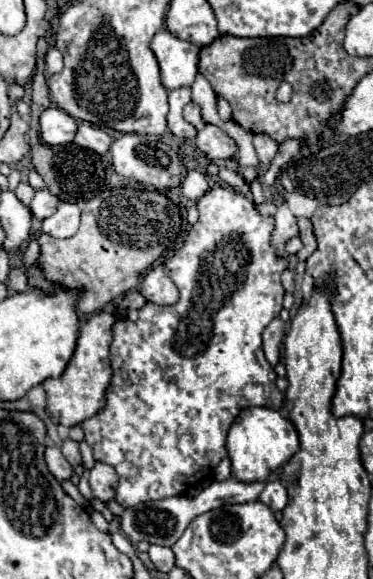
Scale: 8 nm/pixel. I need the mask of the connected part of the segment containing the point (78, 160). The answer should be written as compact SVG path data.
M30 130L30 146L32 146L32 164L36 172L44 178L46 186L52 190L52 194L60 196L64 202L78 202L78 200L90 200L96 192L104 190L108 176L112 174L112 162L108 154L96 154L92 150L68 144L68 146L48 146L40 140L38 130Z

